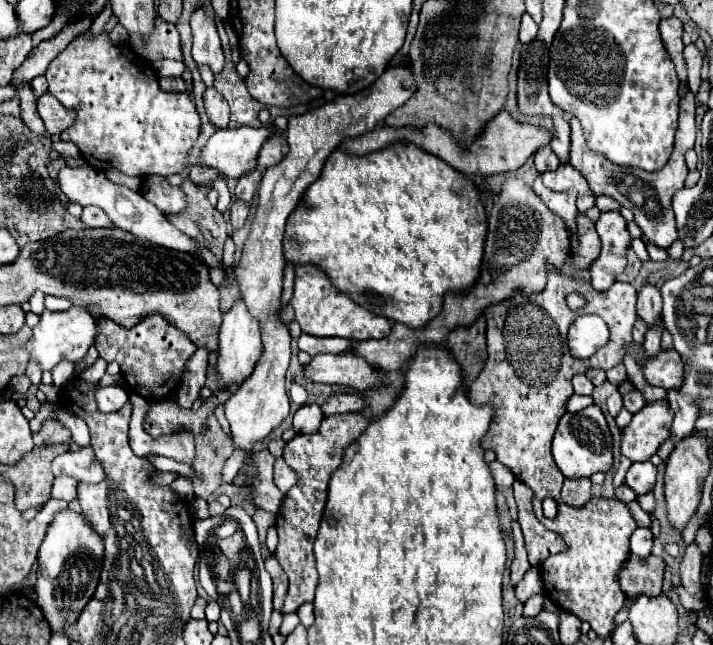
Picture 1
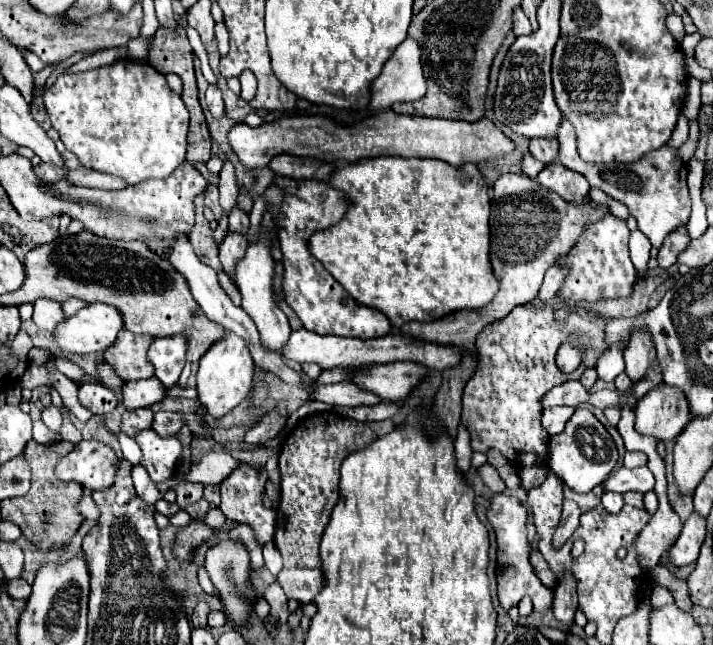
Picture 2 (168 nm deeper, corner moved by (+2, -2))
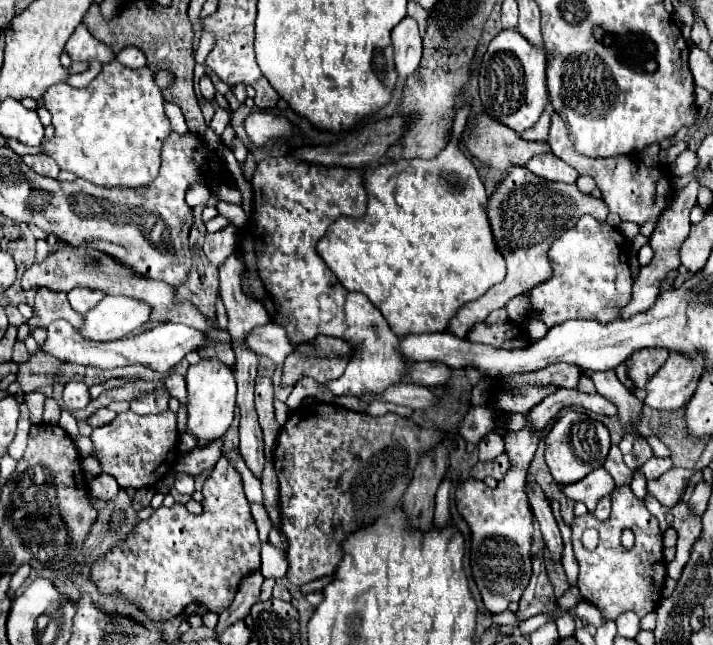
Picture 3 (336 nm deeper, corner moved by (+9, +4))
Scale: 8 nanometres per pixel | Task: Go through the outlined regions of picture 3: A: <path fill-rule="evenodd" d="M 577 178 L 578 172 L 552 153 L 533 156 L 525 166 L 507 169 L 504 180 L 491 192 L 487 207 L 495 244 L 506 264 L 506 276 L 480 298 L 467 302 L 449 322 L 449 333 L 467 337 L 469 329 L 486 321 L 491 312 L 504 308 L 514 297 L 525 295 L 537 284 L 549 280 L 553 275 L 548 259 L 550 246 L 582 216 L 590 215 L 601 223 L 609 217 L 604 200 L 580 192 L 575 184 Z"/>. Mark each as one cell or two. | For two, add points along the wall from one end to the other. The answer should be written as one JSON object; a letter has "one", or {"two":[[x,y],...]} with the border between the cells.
{"A":{"two":[[524,166],[535,175],[544,179],[574,184]]}}

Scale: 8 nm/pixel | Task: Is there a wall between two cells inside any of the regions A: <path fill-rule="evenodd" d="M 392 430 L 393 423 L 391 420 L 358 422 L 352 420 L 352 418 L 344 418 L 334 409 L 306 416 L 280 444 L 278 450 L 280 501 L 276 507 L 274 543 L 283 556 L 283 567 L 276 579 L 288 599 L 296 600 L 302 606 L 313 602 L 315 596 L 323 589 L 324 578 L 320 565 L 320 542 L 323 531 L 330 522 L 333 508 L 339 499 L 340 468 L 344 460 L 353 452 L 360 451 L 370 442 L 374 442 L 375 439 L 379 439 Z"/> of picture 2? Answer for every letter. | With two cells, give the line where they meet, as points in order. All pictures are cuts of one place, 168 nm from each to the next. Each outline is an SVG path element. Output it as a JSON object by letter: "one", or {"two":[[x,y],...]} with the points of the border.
{"A":"one"}

